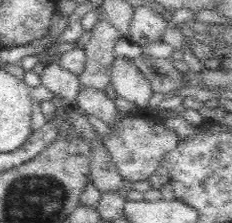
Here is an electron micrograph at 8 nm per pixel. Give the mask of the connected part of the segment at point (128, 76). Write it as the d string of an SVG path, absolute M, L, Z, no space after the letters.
M118 57L111 68L111 85L122 99L146 110L153 96L152 83L130 62L130 59Z

